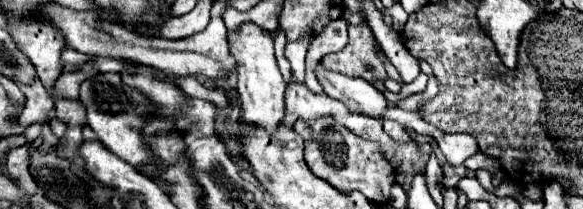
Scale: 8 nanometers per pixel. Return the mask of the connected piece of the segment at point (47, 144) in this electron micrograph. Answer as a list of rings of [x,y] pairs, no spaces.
[[[43,125],[43,141],[41,141],[41,145],[39,145],[39,149],[41,149],[41,153],[47,153],[47,149],[51,149],[53,145],[57,145],[59,143],[59,139],[51,133],[51,127],[49,125]]]

